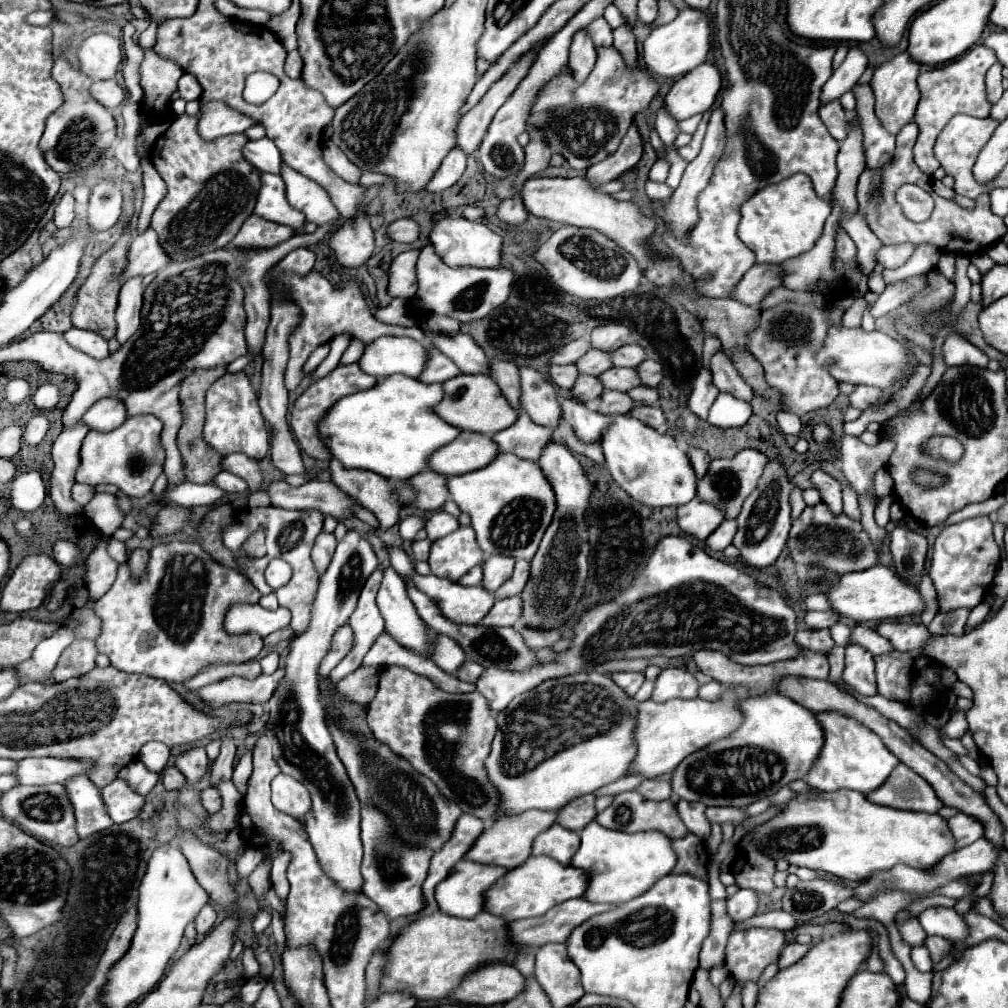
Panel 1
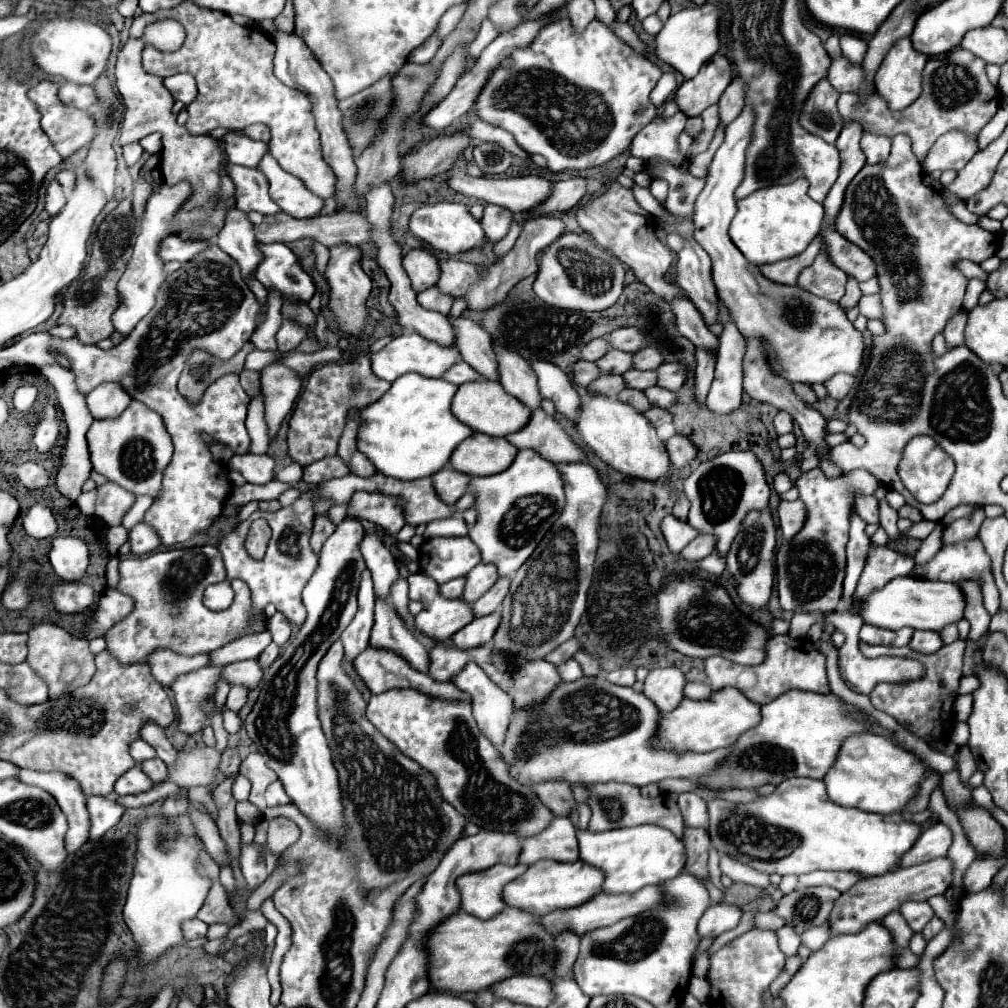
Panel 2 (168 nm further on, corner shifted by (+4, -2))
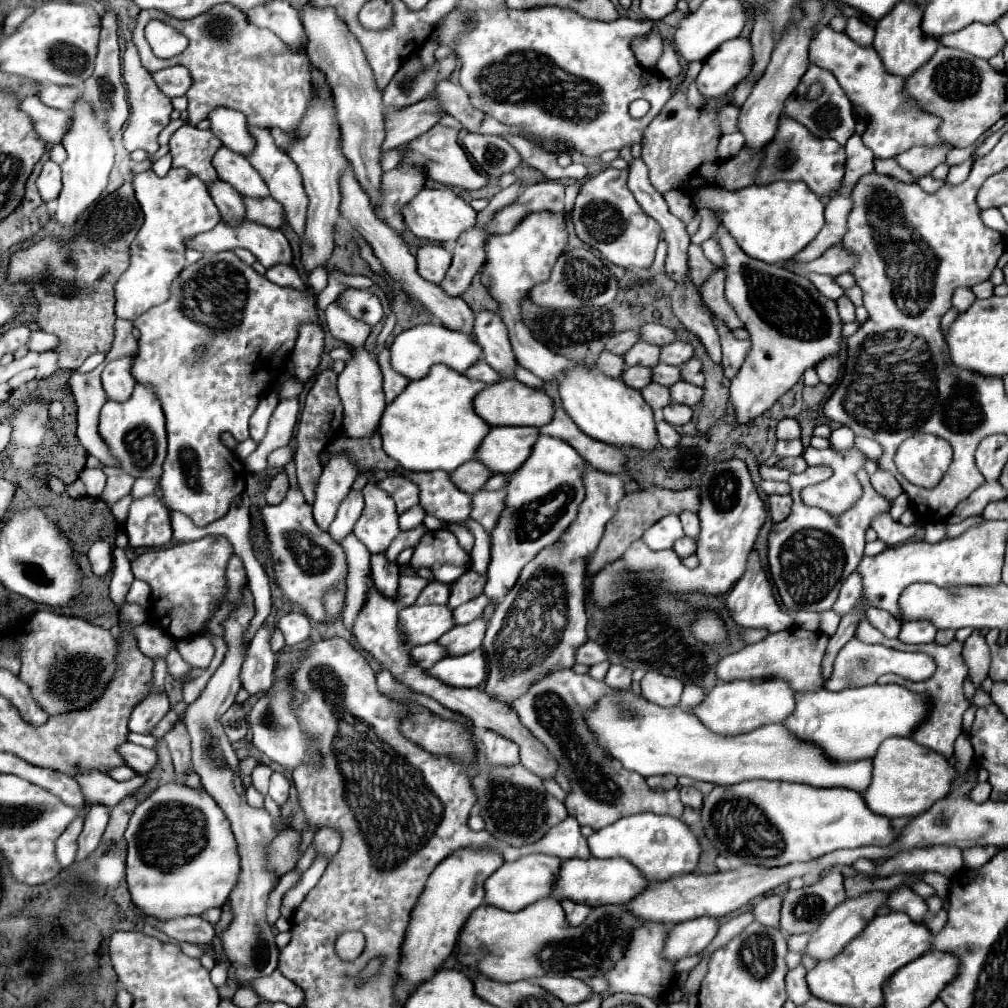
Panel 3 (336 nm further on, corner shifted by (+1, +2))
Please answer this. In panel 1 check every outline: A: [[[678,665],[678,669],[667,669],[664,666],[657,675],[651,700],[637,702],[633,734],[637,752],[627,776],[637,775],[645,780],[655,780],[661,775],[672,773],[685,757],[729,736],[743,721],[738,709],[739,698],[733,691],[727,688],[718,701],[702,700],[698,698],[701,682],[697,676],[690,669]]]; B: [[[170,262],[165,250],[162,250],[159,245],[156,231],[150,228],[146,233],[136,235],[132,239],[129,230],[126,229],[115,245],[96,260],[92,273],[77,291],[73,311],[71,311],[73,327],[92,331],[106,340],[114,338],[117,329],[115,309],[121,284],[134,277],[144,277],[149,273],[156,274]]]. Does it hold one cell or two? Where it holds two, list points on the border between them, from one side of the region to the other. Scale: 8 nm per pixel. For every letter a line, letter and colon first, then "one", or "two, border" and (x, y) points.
A: two, border (697, 698), (670, 698), (662, 702), (650, 700)
B: two, border (132, 239), (126, 248), (125, 266), (120, 276), (121, 283)

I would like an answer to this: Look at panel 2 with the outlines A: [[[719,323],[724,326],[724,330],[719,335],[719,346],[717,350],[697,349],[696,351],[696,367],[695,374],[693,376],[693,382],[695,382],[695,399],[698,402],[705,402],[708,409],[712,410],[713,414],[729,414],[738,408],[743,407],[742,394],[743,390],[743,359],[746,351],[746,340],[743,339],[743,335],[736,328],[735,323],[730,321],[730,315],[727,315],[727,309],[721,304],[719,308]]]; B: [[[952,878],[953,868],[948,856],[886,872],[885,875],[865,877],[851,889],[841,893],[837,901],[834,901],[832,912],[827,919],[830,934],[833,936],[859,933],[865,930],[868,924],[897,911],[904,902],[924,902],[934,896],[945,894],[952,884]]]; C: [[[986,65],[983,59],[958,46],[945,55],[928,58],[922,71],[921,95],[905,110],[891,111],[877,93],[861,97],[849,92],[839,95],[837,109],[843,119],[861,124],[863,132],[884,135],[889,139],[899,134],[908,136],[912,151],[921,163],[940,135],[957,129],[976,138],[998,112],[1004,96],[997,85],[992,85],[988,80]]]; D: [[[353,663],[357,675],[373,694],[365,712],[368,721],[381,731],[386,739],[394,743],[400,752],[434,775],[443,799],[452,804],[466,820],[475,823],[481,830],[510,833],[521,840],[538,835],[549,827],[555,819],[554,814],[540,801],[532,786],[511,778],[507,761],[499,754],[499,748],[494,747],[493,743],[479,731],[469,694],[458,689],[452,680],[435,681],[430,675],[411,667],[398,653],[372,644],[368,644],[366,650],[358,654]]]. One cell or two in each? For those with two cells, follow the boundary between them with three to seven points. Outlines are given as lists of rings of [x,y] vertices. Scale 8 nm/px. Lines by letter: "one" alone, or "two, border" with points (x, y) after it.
A: two, border (717, 350), (714, 374), (705, 396), (705, 401)
B: one
C: one
D: two, border (373, 694), (394, 687), (410, 687), (434, 698), (464, 699), (470, 702)

